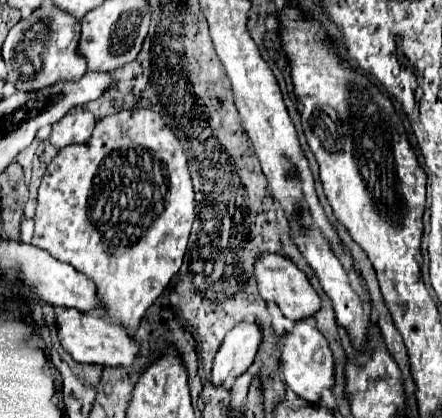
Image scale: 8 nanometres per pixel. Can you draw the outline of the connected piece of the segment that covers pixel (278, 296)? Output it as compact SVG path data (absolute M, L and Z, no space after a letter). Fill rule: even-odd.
M266 253L266 257L260 257L254 265L256 277L258 277L258 289L264 301L272 301L280 307L282 315L290 321L302 321L308 317L314 317L320 311L320 297L314 291L314 287L308 283L306 275L286 257Z

